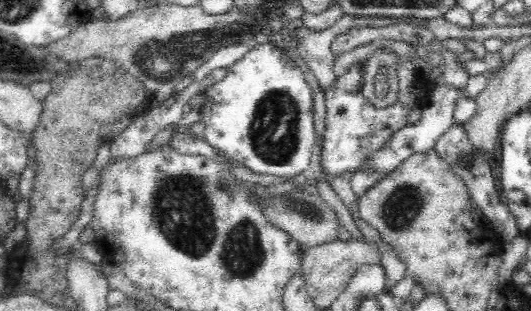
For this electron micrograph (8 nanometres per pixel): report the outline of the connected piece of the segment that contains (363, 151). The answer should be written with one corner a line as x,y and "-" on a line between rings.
407,57
399,59
398,83
401,83
401,93
394,104
386,108
376,108
363,98
361,83
363,73
357,65
353,65
347,74
337,77
331,87
324,91
326,99
326,116
321,147
321,173
325,182
328,178
339,178
346,171
357,172
363,161
385,146
391,135
407,125
407,115
413,107
421,105
421,99
427,99
427,89
411,89
411,87
427,87
427,83
419,83
419,77
413,71
413,65

